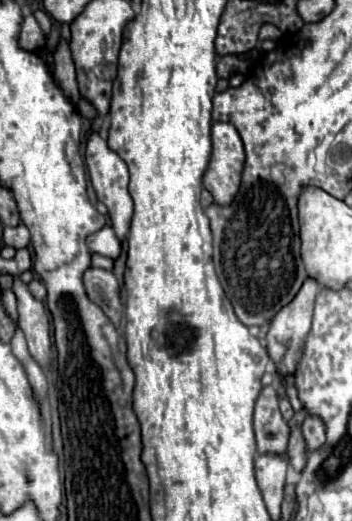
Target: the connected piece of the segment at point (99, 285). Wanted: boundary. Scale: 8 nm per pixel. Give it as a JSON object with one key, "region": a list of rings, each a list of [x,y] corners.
{"region":[[[91,267],[85,277],[85,291],[93,303],[97,303],[105,315],[119,329],[123,323],[123,295],[119,289],[119,281],[111,271]]]}

